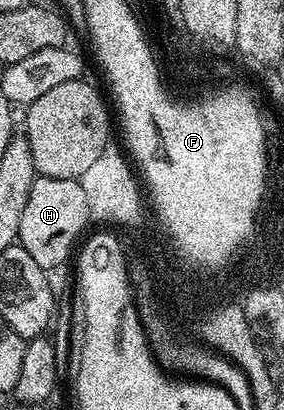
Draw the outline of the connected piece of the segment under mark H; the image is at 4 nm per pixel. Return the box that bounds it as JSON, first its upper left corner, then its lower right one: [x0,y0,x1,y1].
[17,175,90,270]

